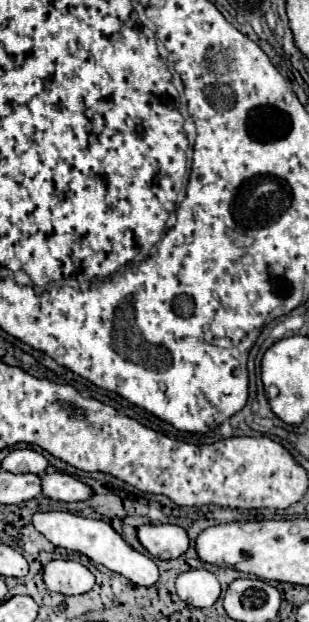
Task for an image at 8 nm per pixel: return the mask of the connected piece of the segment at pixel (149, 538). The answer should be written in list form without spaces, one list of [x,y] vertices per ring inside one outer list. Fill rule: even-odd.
[[[142,525],[138,529],[140,543],[156,559],[178,559],[190,547],[188,533],[178,525]]]

